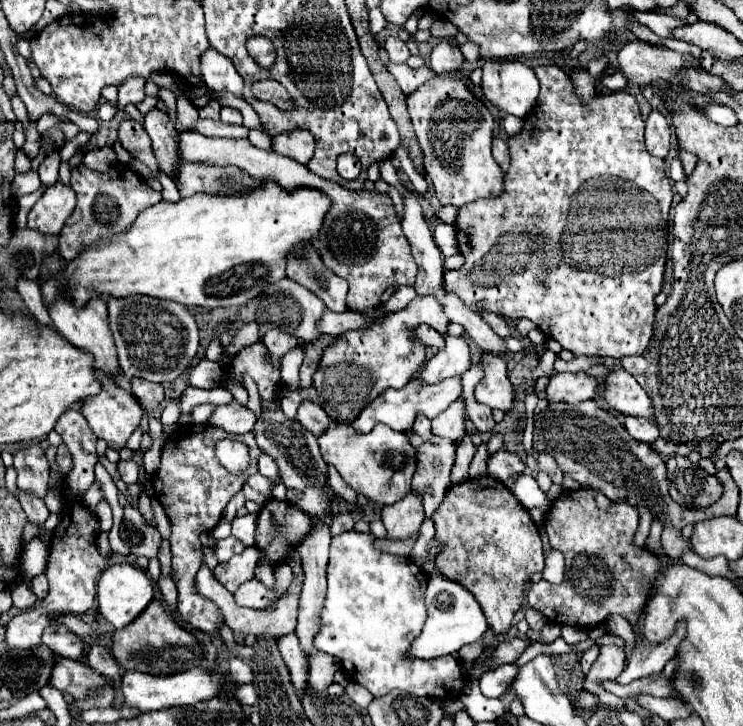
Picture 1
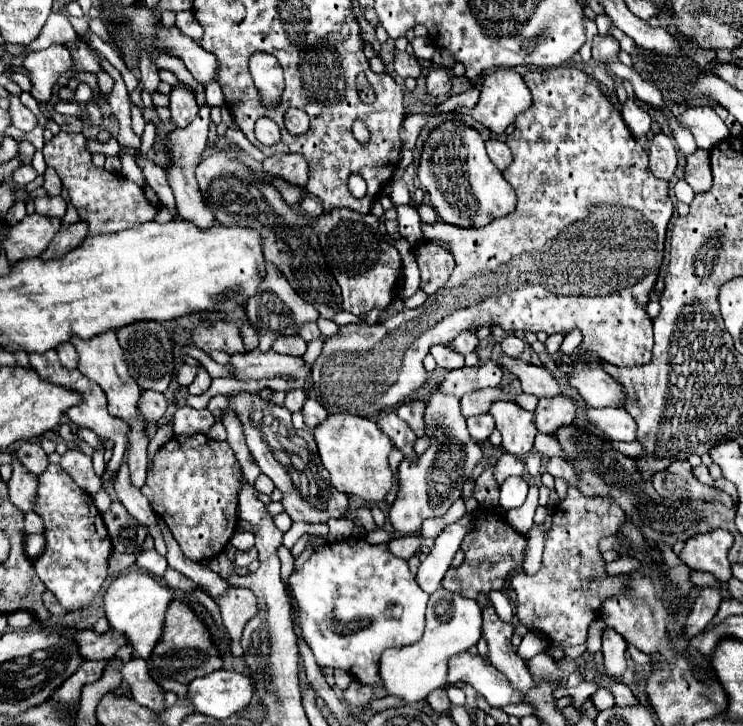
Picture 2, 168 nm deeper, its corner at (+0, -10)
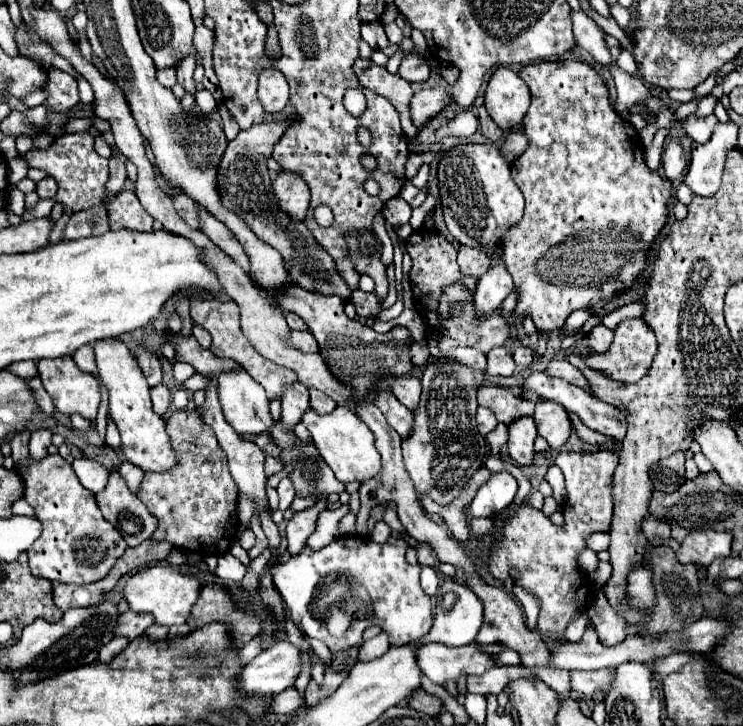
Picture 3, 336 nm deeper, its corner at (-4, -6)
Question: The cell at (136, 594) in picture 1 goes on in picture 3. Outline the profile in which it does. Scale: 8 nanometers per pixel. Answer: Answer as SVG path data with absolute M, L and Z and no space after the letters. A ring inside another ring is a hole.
M155 565L139 571L137 575L127 579L125 585L125 599L129 603L129 609L133 611L145 611L155 617L155 623L159 625L181 625L187 621L191 607L195 605L195 599L199 599L201 581L193 575L183 575L181 571L169 567L169 565Z

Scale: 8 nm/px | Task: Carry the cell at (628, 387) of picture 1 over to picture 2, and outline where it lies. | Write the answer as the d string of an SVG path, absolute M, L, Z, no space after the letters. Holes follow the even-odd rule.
M593 367L593 369L583 369L583 371L575 371L569 375L571 385L579 391L579 395L587 401L587 405L591 407L619 407L623 409L623 399L627 399L627 395L623 395L623 387L619 387L619 383L603 371L603 367Z

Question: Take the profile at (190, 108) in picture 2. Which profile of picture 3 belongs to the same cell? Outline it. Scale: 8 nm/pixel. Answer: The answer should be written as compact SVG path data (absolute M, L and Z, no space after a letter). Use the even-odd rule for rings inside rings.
M185 55L185 57L177 63L175 69L177 69L177 83L181 83L187 93L195 95L195 81L193 81L195 57L193 57L193 55Z

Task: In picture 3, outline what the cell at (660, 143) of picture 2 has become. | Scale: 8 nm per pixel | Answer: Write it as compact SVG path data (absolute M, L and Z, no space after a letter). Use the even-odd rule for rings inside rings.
M665 141L665 151L663 151L663 159L661 159L661 171L669 181L675 181L683 175L687 167L687 159L685 159L685 151L677 141Z

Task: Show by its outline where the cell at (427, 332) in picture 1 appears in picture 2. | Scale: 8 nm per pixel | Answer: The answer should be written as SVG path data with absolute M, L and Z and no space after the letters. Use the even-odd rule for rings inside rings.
M433 345L433 357L435 357L437 365L439 367L445 367L445 369L457 369L457 367L463 367L465 365L463 357L457 355L455 351L451 351L445 345Z

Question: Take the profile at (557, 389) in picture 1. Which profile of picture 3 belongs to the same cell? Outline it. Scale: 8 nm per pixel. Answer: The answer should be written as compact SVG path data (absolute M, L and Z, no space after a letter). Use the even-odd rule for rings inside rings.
M539 401L535 405L535 425L537 433L549 443L553 451L567 443L571 435L571 423L567 419L565 409L555 401Z

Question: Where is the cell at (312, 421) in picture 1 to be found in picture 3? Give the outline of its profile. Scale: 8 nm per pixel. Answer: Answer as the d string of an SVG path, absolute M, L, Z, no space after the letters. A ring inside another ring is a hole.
M311 389L311 407L313 407L317 413L331 413L331 411L337 407L337 403L335 403L329 395L325 395L323 391Z

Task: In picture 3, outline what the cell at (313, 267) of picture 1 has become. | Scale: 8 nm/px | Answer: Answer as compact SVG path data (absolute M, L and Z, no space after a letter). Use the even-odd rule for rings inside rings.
M291 115L289 119L279 121L279 123L253 125L249 129L243 129L237 135L239 143L235 143L235 139L233 139L227 145L227 151L221 159L219 173L217 173L217 187L221 193L221 201L229 211L237 213L253 229L253 233L259 235L259 239L269 243L273 249L277 249L283 255L283 259L287 259L291 263L289 277L299 287L303 287L307 291L317 291L323 295L339 295L343 299L349 299L351 289L335 271L335 265L333 265L333 259L329 257L329 253L325 249L321 249L321 245L313 239L313 235L309 233L305 223L295 223L293 219L289 219L287 215L283 215L277 209L277 201L275 201L275 195L271 189L267 159L273 155L273 147L281 139L283 131L291 125L291 121L297 121L297 119L299 119L297 115Z

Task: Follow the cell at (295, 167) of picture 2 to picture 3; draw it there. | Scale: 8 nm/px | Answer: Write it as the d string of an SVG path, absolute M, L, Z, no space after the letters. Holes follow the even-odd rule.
M283 171L273 181L273 193L277 207L291 219L303 221L309 207L309 187L297 175Z

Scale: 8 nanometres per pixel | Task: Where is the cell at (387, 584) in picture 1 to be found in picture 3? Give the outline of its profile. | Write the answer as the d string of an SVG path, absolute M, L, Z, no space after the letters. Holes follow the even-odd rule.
M345 535L333 539L319 551L311 547L303 547L299 555L289 557L283 563L275 563L269 567L273 583L281 593L287 609L291 613L293 623L305 633L307 637L323 641L331 653L347 651L353 645L361 643L361 635L367 627L377 625L389 635L391 645L407 645L431 629L433 615L431 615L431 599L419 587L419 565L409 565L405 561L407 543L403 539L389 537L387 543L379 545L371 541L367 535Z

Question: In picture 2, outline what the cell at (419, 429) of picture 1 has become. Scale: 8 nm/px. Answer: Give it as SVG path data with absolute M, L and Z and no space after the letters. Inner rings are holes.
M407 401L397 407L397 415L413 429L417 437L425 435L425 421L423 421L425 403L423 401Z

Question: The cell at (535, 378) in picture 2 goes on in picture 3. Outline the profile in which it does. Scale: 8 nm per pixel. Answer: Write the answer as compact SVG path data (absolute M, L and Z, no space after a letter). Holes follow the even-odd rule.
M531 373L523 385L523 391L535 391L537 395L541 395L543 399L551 399L551 401L557 401L561 403L567 411L573 411L579 415L579 419L589 427L589 429L595 429L603 435L609 435L609 437L615 437L619 441L623 441L625 437L625 431L627 431L627 419L623 415L623 411L619 411L617 407L613 405L607 405L599 399L595 399L593 395L589 395L587 391L583 391L581 387L575 387L563 379L553 379L553 377L547 377L545 373Z

